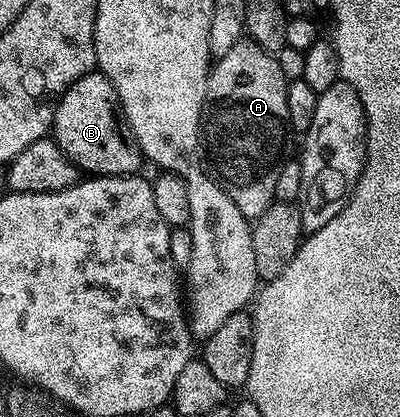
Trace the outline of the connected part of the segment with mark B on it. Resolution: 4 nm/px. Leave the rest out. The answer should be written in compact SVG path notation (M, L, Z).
M99 70L79 78L79 82L72 84L62 94L53 115L51 136L65 157L77 165L82 173L93 176L131 176L142 171L141 148L134 140L133 133L123 127L115 90Z

